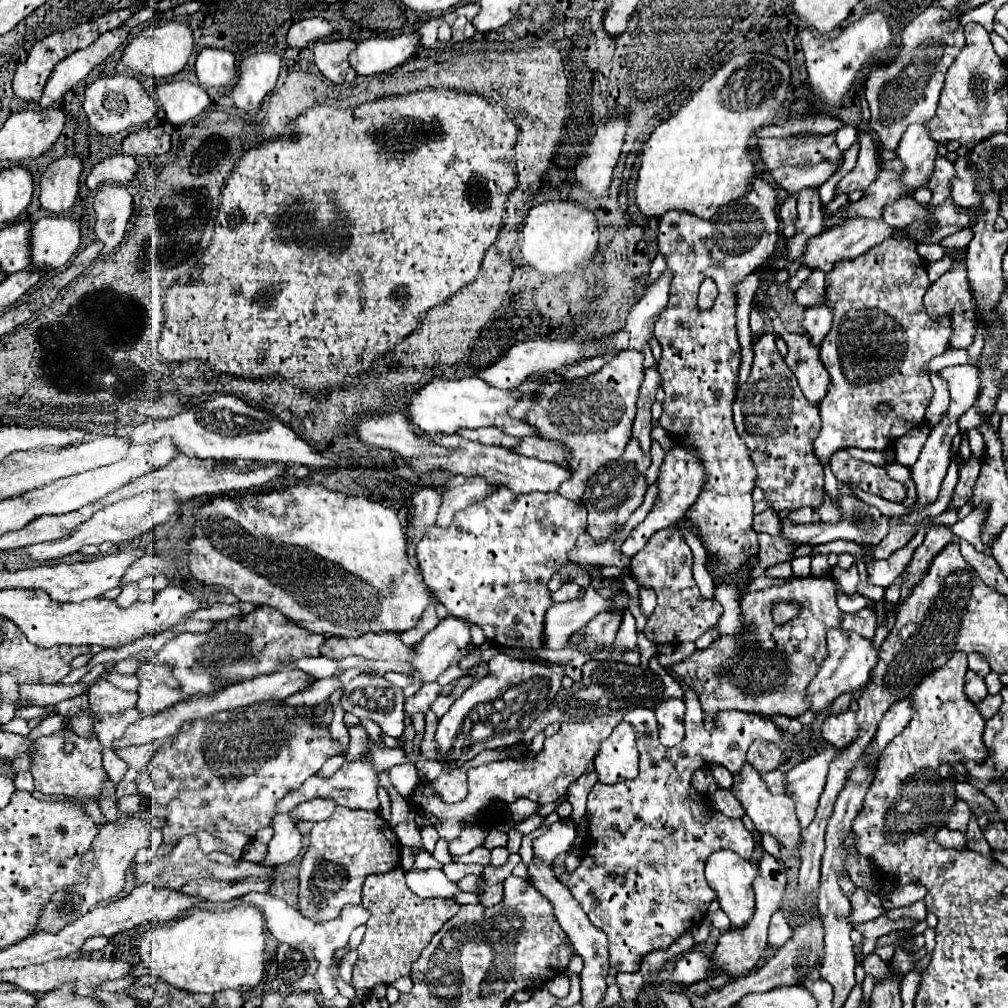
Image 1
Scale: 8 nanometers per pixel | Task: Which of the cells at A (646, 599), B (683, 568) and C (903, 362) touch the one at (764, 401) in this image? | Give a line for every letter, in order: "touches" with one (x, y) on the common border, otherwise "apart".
A: apart
B: apart
C: touches (816, 436)

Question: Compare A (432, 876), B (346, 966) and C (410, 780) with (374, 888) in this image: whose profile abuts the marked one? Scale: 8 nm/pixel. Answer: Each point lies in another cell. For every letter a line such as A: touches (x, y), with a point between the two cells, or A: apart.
A: touches (422, 896)
B: touches (353, 966)
C: apart

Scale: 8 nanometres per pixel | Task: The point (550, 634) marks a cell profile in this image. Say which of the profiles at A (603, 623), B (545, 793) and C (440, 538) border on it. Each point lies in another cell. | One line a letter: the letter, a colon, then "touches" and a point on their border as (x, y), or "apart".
A: touches (594, 616)
B: apart
C: touches (543, 625)

